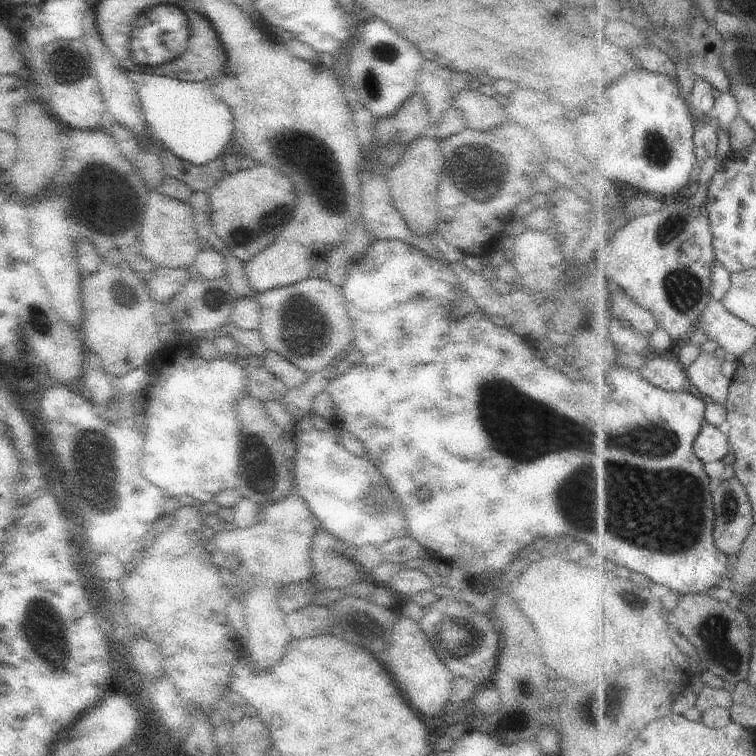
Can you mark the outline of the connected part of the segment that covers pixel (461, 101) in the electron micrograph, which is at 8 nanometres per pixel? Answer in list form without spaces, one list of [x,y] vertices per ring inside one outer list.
[[[466,88],[453,98],[454,102],[464,115],[468,128],[476,128],[480,132],[494,130],[506,120],[504,108],[494,98],[488,98],[478,90]]]

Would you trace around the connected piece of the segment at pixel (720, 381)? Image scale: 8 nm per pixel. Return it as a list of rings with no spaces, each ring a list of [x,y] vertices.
[[[702,352],[687,368],[695,391],[722,404],[729,399],[733,383],[733,379],[722,372],[724,361],[714,352]]]

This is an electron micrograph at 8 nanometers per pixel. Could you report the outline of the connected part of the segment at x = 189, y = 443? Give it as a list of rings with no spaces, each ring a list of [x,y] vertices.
[[[179,344],[164,346],[156,362],[147,368],[150,368],[150,378],[146,385],[148,398],[142,399],[140,410],[144,414],[140,418],[146,420],[142,474],[169,496],[195,504],[212,501],[220,491],[238,489],[242,432],[236,414],[236,398],[248,393],[249,378],[244,363],[224,358],[206,360],[194,348]]]

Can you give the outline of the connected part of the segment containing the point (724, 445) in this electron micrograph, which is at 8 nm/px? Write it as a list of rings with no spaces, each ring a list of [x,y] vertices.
[[[706,423],[698,435],[694,452],[707,463],[724,460],[730,454],[731,448],[727,427]]]

